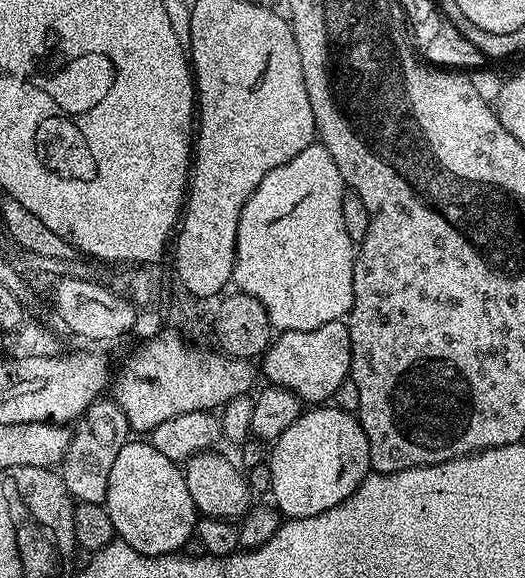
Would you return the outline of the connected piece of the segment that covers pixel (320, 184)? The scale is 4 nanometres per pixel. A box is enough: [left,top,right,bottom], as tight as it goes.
[232,143,357,331]

